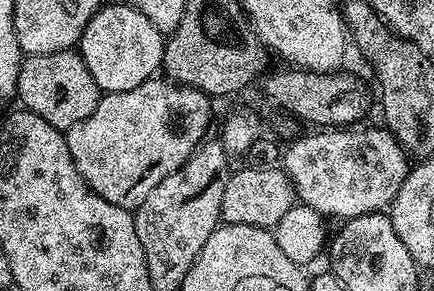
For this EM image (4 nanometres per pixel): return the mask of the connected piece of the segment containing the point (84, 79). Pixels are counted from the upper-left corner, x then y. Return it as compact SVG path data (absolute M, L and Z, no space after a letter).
M77 49L23 57L18 73L17 101L25 109L36 112L36 116L48 120L48 124L52 124L56 129L65 132L88 120L99 97L96 80L92 80L92 72L88 72L88 64L84 64Z

